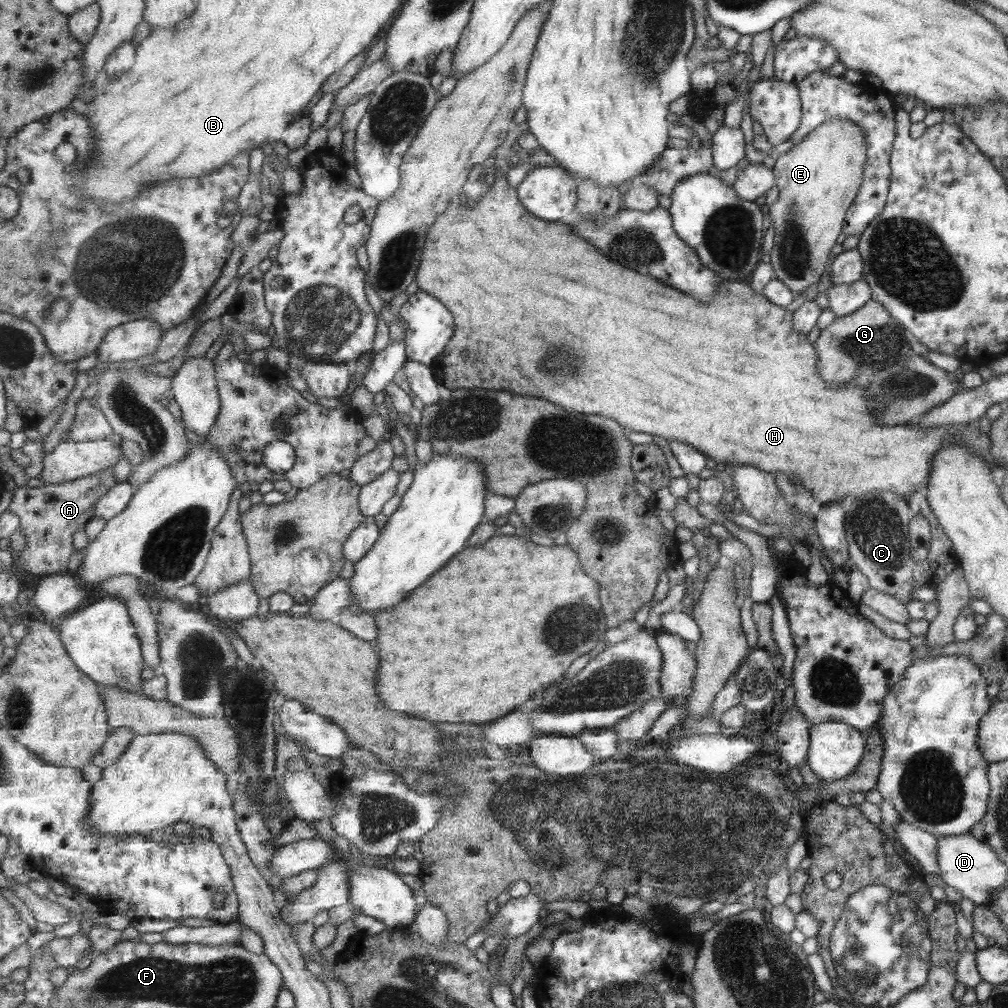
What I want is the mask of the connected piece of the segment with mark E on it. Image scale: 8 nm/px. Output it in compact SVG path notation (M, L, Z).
M829 118L799 144L777 156L772 169L778 196L766 207L774 234L768 264L775 279L785 283L789 290L800 293L819 280L835 238L842 231L845 213L856 199L866 150L863 130L855 122Z

